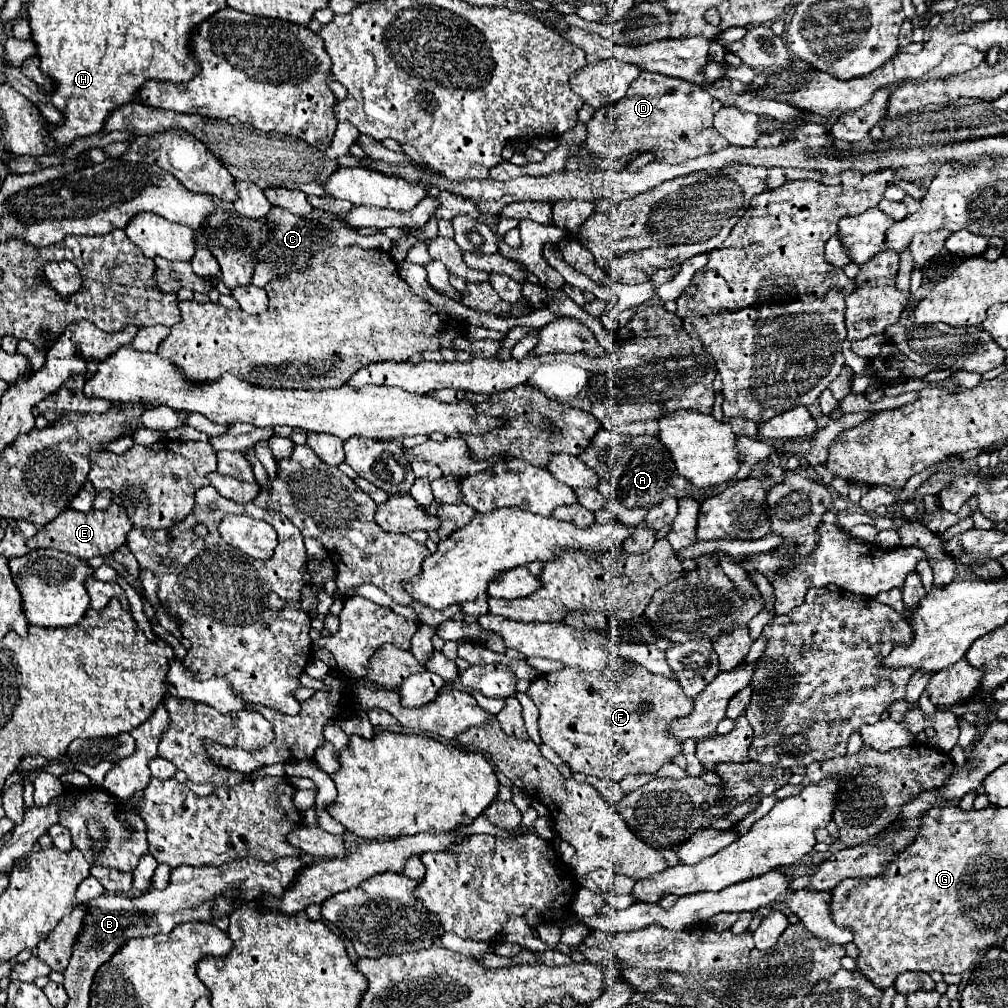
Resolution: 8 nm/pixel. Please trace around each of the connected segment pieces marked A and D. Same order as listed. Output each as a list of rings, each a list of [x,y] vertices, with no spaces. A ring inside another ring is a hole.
[[[601,429],[579,459],[597,471],[597,491],[607,497],[607,509],[629,527],[641,525],[651,505],[657,505],[663,497],[685,497],[693,493],[693,485],[677,473],[671,453],[659,437],[629,437]]]
[[[641,71],[641,75],[629,85],[627,95],[623,99],[619,99],[615,105],[595,111],[593,119],[587,123],[587,139],[585,139],[587,151],[593,157],[603,157],[603,159],[619,159],[639,151],[639,153],[651,153],[659,163],[681,163],[699,155],[719,151],[729,143],[725,137],[719,137],[719,133],[715,133],[713,129],[711,103],[713,97],[698,85],[659,73]]]

